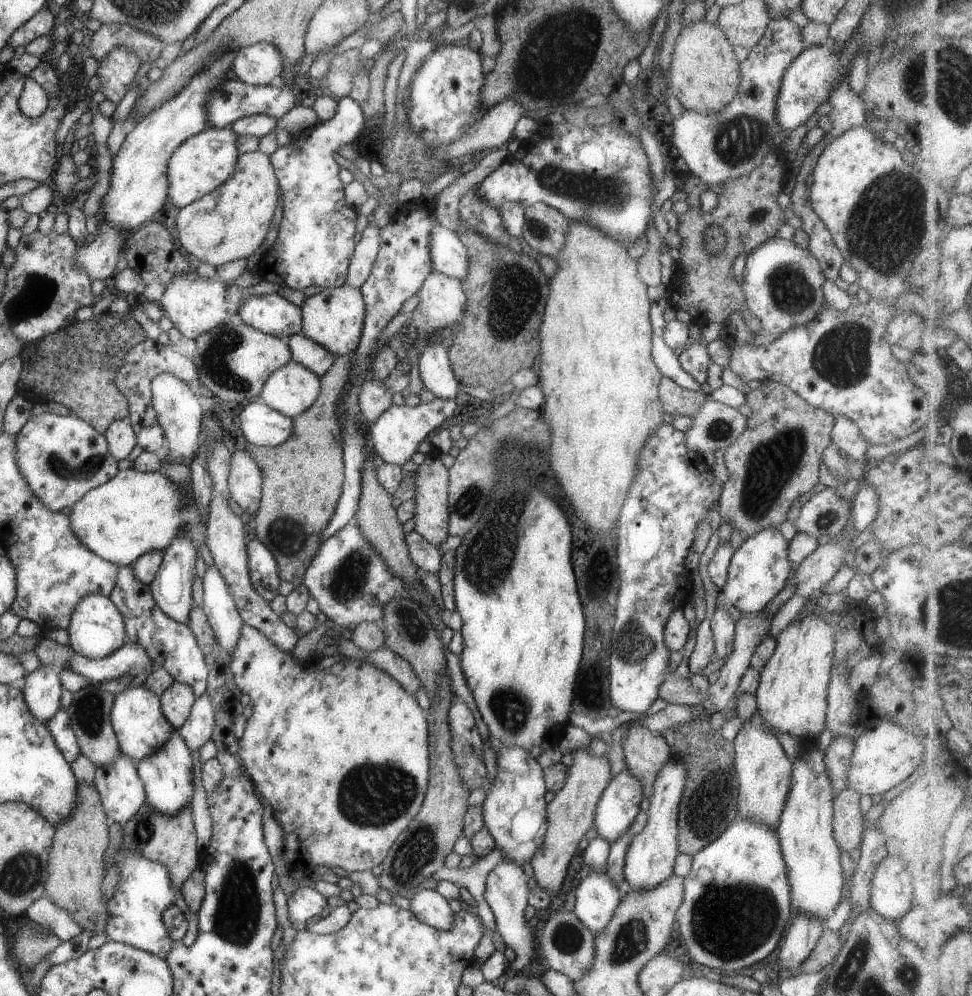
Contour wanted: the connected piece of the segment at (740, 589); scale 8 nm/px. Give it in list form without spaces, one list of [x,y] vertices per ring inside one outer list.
[[[778,527],[764,528],[745,538],[732,553],[725,584],[719,590],[721,598],[727,605],[734,606],[741,615],[759,612],[785,586],[791,566],[788,540],[779,533]]]

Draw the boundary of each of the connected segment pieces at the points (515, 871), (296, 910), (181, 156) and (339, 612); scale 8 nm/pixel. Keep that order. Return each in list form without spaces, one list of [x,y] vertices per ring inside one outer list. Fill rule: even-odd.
[[[504,858],[487,873],[482,894],[494,914],[496,930],[504,940],[505,946],[511,948],[515,954],[514,965],[516,967],[536,960],[536,939],[531,933],[531,923],[528,923],[523,917],[523,909],[527,905],[525,898],[527,898],[530,885],[531,883],[527,880],[522,868],[513,861]]]
[[[297,888],[291,892],[291,896],[286,898],[288,919],[293,928],[297,926],[304,928],[305,920],[319,915],[325,908],[324,896],[321,896],[314,888]]]
[[[207,127],[173,150],[166,164],[167,194],[173,206],[179,209],[186,207],[231,176],[240,153],[236,149],[235,137],[229,128]]]
[[[353,522],[347,523],[334,535],[318,544],[315,556],[305,569],[302,584],[305,585],[310,597],[317,601],[320,611],[325,614],[326,618],[341,626],[354,626],[363,621],[380,624],[384,604],[397,597],[409,598],[401,580],[394,577],[394,574],[382,562],[374,548],[363,538],[358,526]]]

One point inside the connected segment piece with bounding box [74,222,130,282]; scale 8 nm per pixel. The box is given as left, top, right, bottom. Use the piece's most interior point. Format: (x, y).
(98, 258)

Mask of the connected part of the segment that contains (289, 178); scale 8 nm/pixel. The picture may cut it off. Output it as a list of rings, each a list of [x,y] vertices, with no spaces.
[[[349,96],[341,97],[331,119],[289,134],[289,142],[268,156],[281,190],[282,217],[270,249],[273,260],[268,260],[269,272],[263,262],[259,266],[261,280],[269,278],[279,286],[295,290],[311,285],[326,289],[344,284],[354,251],[351,238],[355,234],[357,210],[346,203],[335,154],[343,144],[356,142],[366,122],[359,103]]]

